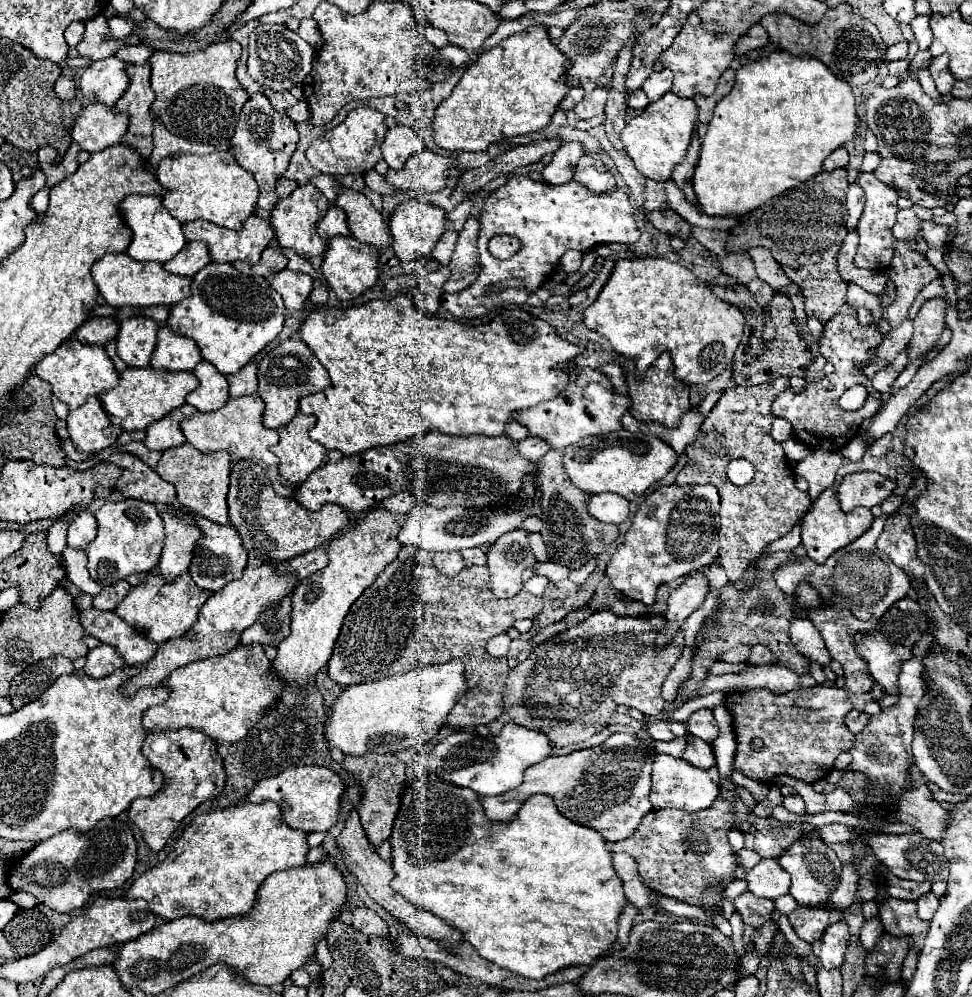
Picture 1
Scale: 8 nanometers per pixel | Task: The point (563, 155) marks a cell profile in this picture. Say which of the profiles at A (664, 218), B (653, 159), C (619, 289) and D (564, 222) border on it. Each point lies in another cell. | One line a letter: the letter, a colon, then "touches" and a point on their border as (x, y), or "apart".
A: apart
B: apart
C: apart
D: touches (556, 185)

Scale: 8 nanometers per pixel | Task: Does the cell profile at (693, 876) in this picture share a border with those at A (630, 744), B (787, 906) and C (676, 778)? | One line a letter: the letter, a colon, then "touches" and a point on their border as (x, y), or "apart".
A: touches (632, 831)
B: apart
C: touches (686, 811)

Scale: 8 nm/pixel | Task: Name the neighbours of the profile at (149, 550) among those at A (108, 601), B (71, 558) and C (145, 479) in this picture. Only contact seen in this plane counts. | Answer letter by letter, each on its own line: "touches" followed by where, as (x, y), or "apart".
A: touches (114, 583)
B: touches (89, 572)
C: touches (143, 500)

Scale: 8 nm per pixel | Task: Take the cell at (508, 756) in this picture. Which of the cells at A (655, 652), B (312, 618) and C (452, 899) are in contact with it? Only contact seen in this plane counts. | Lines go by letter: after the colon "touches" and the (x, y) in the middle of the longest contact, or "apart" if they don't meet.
A: touches (527, 726)
B: apart
C: touches (460, 786)

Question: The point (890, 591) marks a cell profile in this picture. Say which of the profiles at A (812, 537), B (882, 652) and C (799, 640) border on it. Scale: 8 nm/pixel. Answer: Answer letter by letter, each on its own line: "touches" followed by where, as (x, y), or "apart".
A: touches (840, 548)
B: touches (869, 632)
C: touches (820, 635)

